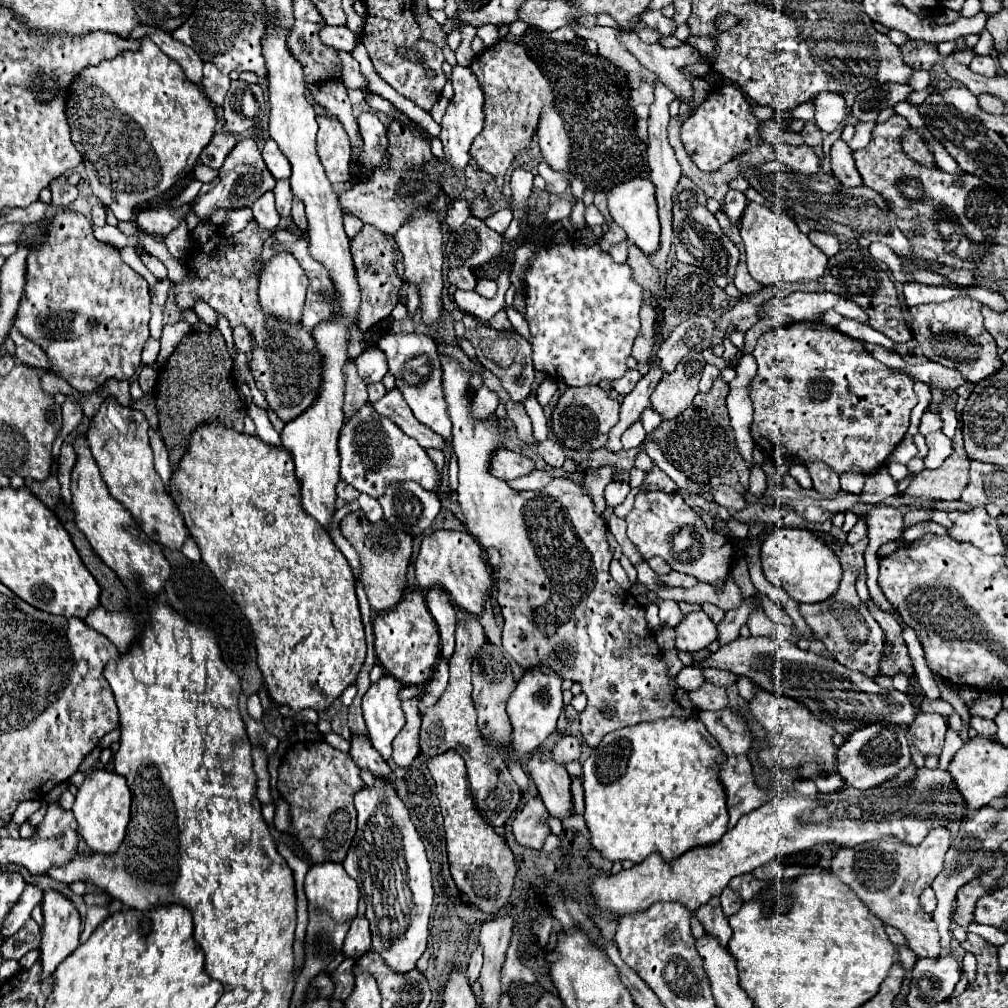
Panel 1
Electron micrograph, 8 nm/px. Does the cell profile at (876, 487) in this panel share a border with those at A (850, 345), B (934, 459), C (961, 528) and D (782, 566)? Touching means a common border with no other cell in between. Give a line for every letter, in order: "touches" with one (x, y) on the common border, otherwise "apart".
A: touches (874, 470)
B: apart
C: apart
D: apart

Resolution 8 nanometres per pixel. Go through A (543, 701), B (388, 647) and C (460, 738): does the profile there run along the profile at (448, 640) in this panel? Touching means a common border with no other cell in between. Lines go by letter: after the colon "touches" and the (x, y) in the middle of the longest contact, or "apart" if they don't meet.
A: apart
B: touches (436, 625)
C: touches (455, 640)

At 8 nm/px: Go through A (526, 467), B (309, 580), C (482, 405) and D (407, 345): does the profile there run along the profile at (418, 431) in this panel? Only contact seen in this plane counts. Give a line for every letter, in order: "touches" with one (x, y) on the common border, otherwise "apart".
A: apart
B: apart
C: apart
D: touches (418, 419)

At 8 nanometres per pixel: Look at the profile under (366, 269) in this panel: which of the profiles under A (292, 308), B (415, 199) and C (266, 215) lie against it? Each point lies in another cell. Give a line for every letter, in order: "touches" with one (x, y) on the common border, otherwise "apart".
A: apart
B: touches (378, 229)
C: apart

